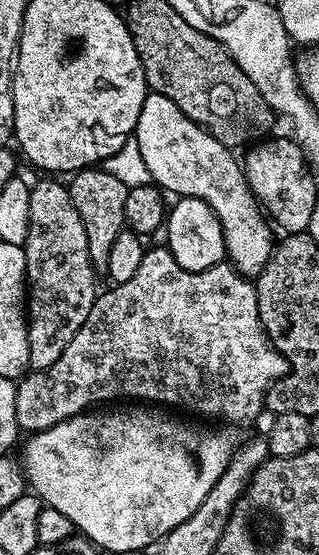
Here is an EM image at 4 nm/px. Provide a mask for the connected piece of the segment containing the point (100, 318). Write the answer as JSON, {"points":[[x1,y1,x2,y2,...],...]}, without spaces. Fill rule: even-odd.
{"points":[[165,245,147,249,144,260,140,260,140,268,136,268,136,276,127,282,119,282,109,287,107,294,99,293,94,299,92,312,88,312,88,320,72,336,72,344,64,348,64,356,52,364,47,370,36,370,27,373,16,386,16,420,19,431,37,432,47,430,56,424,60,424,66,418,89,411,97,402,110,404,113,398,126,398,122,400,137,400,142,404,161,404,166,408,179,406,182,410,191,410,194,414,207,414,210,418,223,418,226,422,250,422,258,413,263,413,266,404,266,392,273,382,283,378,290,370,286,357,270,343,266,337,266,330,260,324,260,312,258,311,258,287,247,275,241,274,229,264,219,264,208,268,204,272,188,272,176,264,172,252]]}

